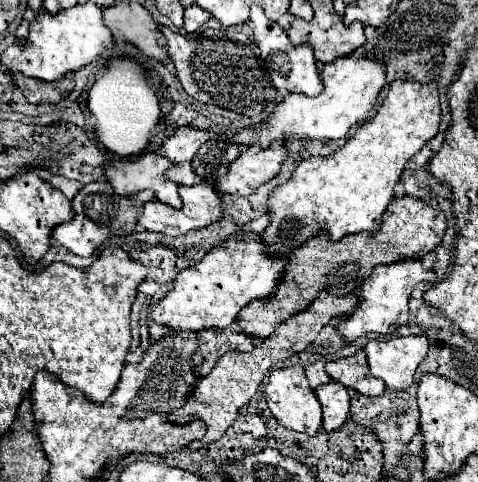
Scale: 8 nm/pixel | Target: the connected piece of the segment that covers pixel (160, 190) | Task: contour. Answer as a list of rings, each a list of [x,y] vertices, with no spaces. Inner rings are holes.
[[[146,153],[134,161],[112,163],[110,167],[106,167],[106,177],[114,185],[114,191],[122,197],[152,189],[156,193],[156,199],[174,209],[180,209],[182,199],[178,195],[178,183],[164,177],[170,167],[172,163],[166,157],[158,153]]]

